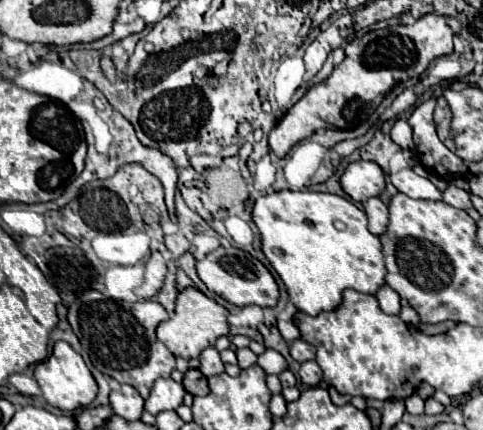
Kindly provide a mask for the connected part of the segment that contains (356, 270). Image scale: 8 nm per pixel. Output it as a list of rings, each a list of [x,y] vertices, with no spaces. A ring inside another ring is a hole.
[[[275,191],[255,201],[253,223],[261,233],[261,249],[265,257],[289,289],[291,303],[311,317],[323,311],[337,309],[341,293],[347,287],[373,295],[385,283],[387,269],[381,253],[381,241],[379,237],[369,233],[365,211],[361,211],[345,197],[315,191]],[[333,219],[341,219],[345,223],[345,231],[337,231],[333,227]]]

